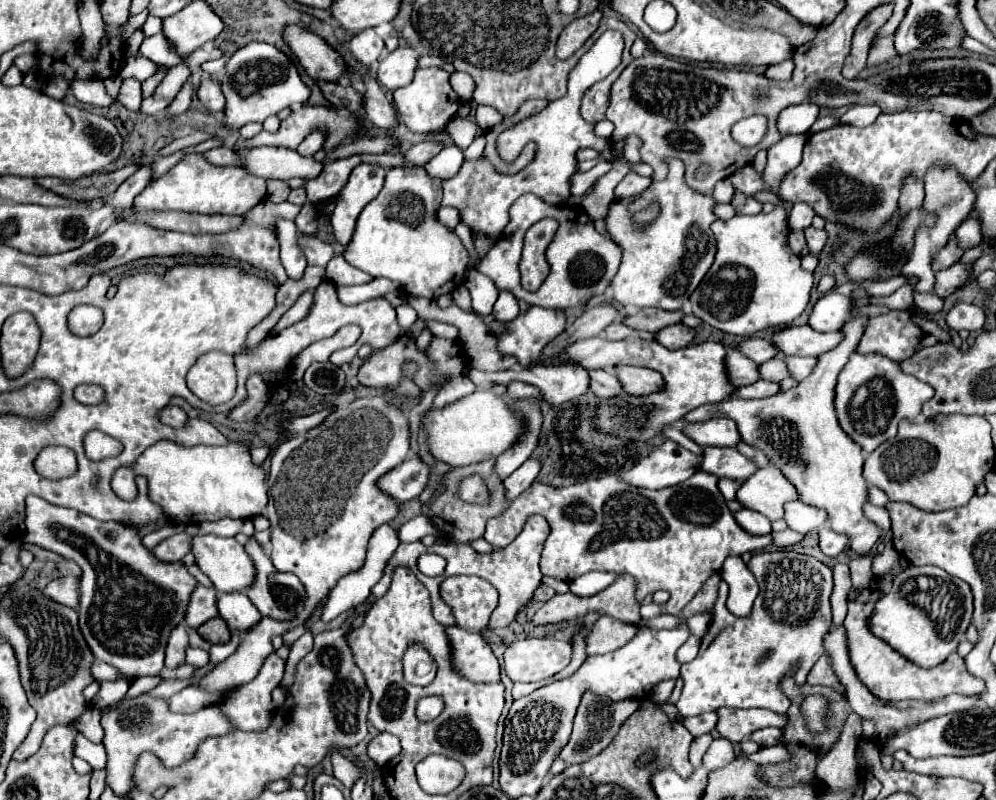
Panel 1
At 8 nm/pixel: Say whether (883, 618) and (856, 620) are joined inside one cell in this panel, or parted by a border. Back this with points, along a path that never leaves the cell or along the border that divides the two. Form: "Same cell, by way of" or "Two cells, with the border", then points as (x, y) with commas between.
Two cells, with the border (886, 591), (882, 592), (882, 595), (877, 599), (873, 614), (868, 622), (870, 632), (890, 645)

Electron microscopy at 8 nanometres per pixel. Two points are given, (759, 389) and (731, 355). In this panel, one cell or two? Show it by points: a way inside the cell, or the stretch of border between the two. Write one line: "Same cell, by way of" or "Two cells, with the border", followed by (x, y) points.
Two cells, with the border (735, 388), (753, 384), (754, 382), (757, 382), (761, 379)

